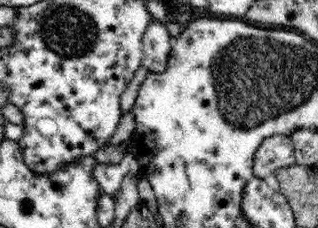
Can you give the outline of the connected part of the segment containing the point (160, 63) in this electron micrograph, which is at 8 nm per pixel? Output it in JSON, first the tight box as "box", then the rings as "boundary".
{"box":[140,19,173,72],"boundary":[[[155,19],[152,24],[148,24],[140,43],[142,43],[142,66],[152,72],[164,72],[168,65],[170,48],[173,46],[165,22]]]}

